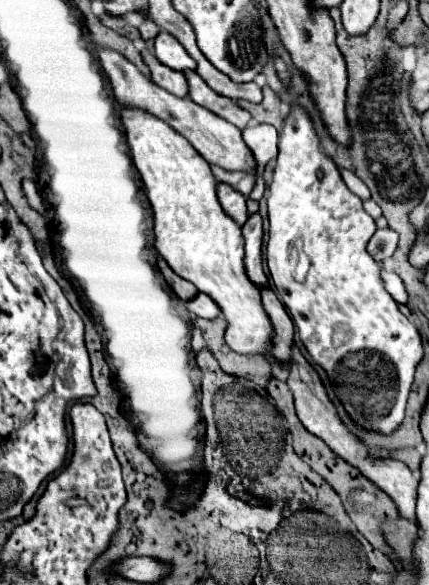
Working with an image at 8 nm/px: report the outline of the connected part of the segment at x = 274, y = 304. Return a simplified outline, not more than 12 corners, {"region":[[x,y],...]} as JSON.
{"region":[[272,289],[262,305],[272,323],[270,355],[290,365],[294,323]]}

